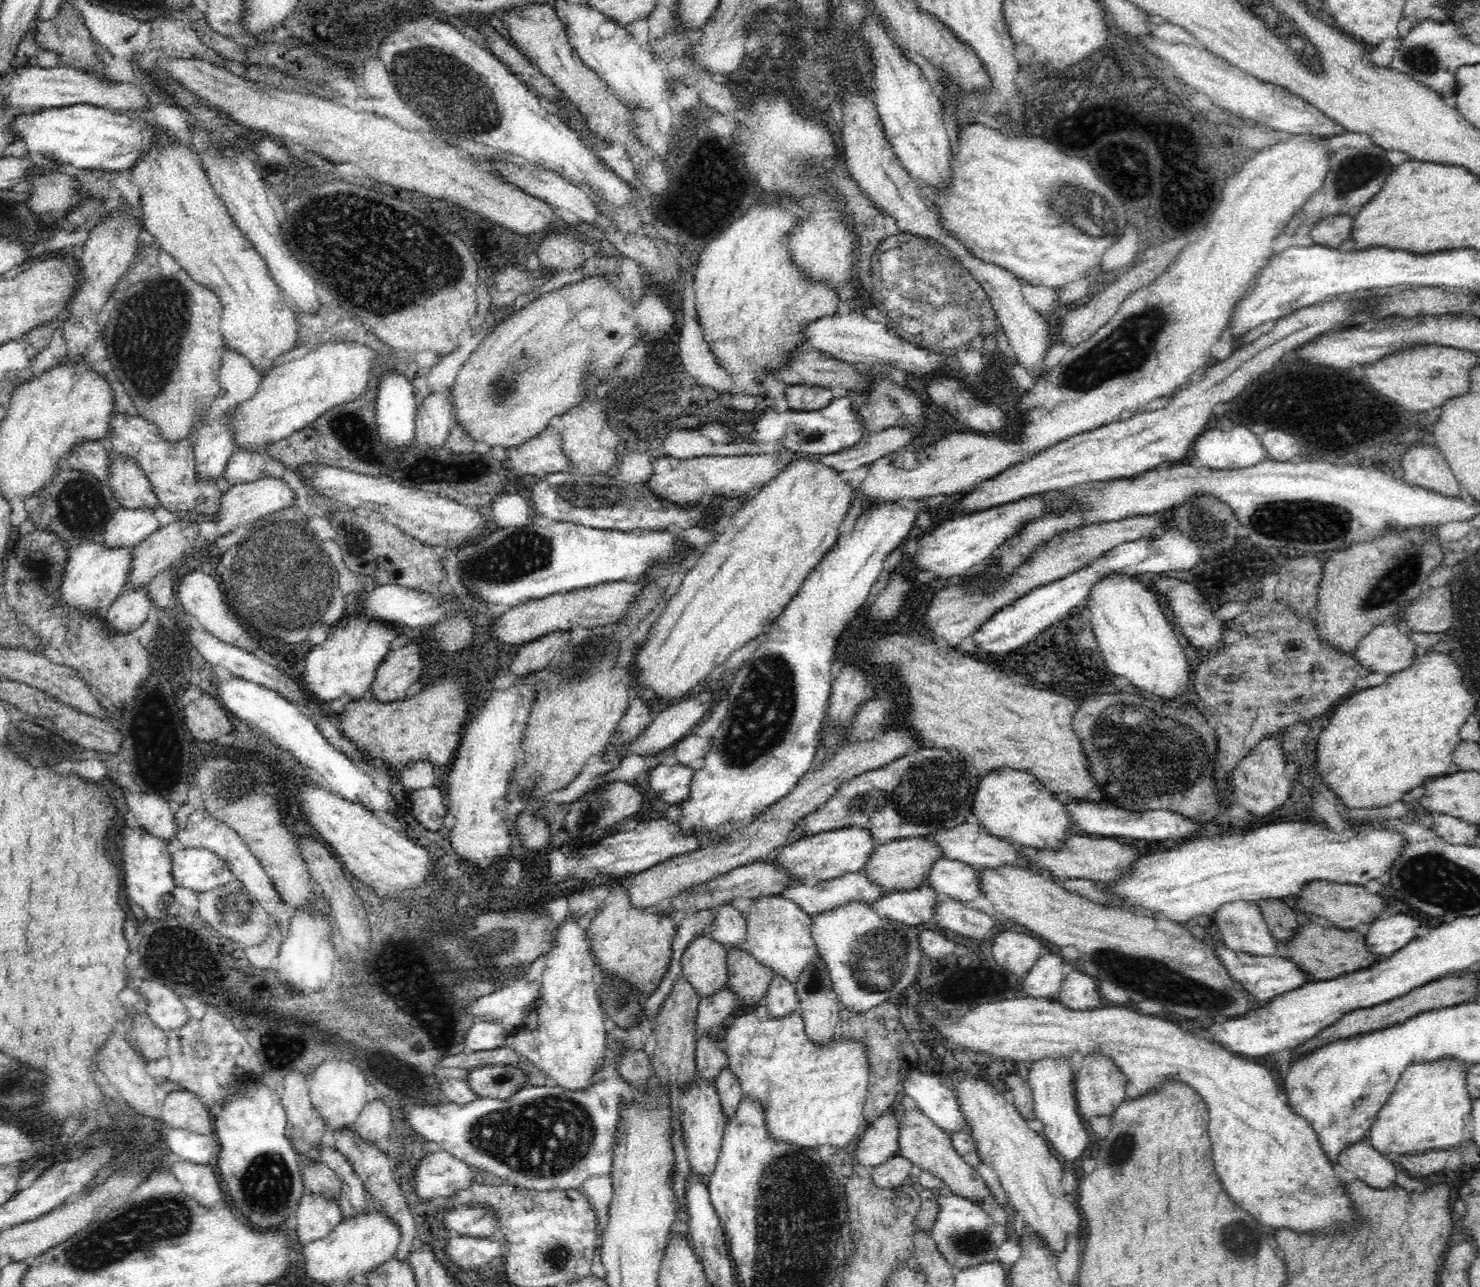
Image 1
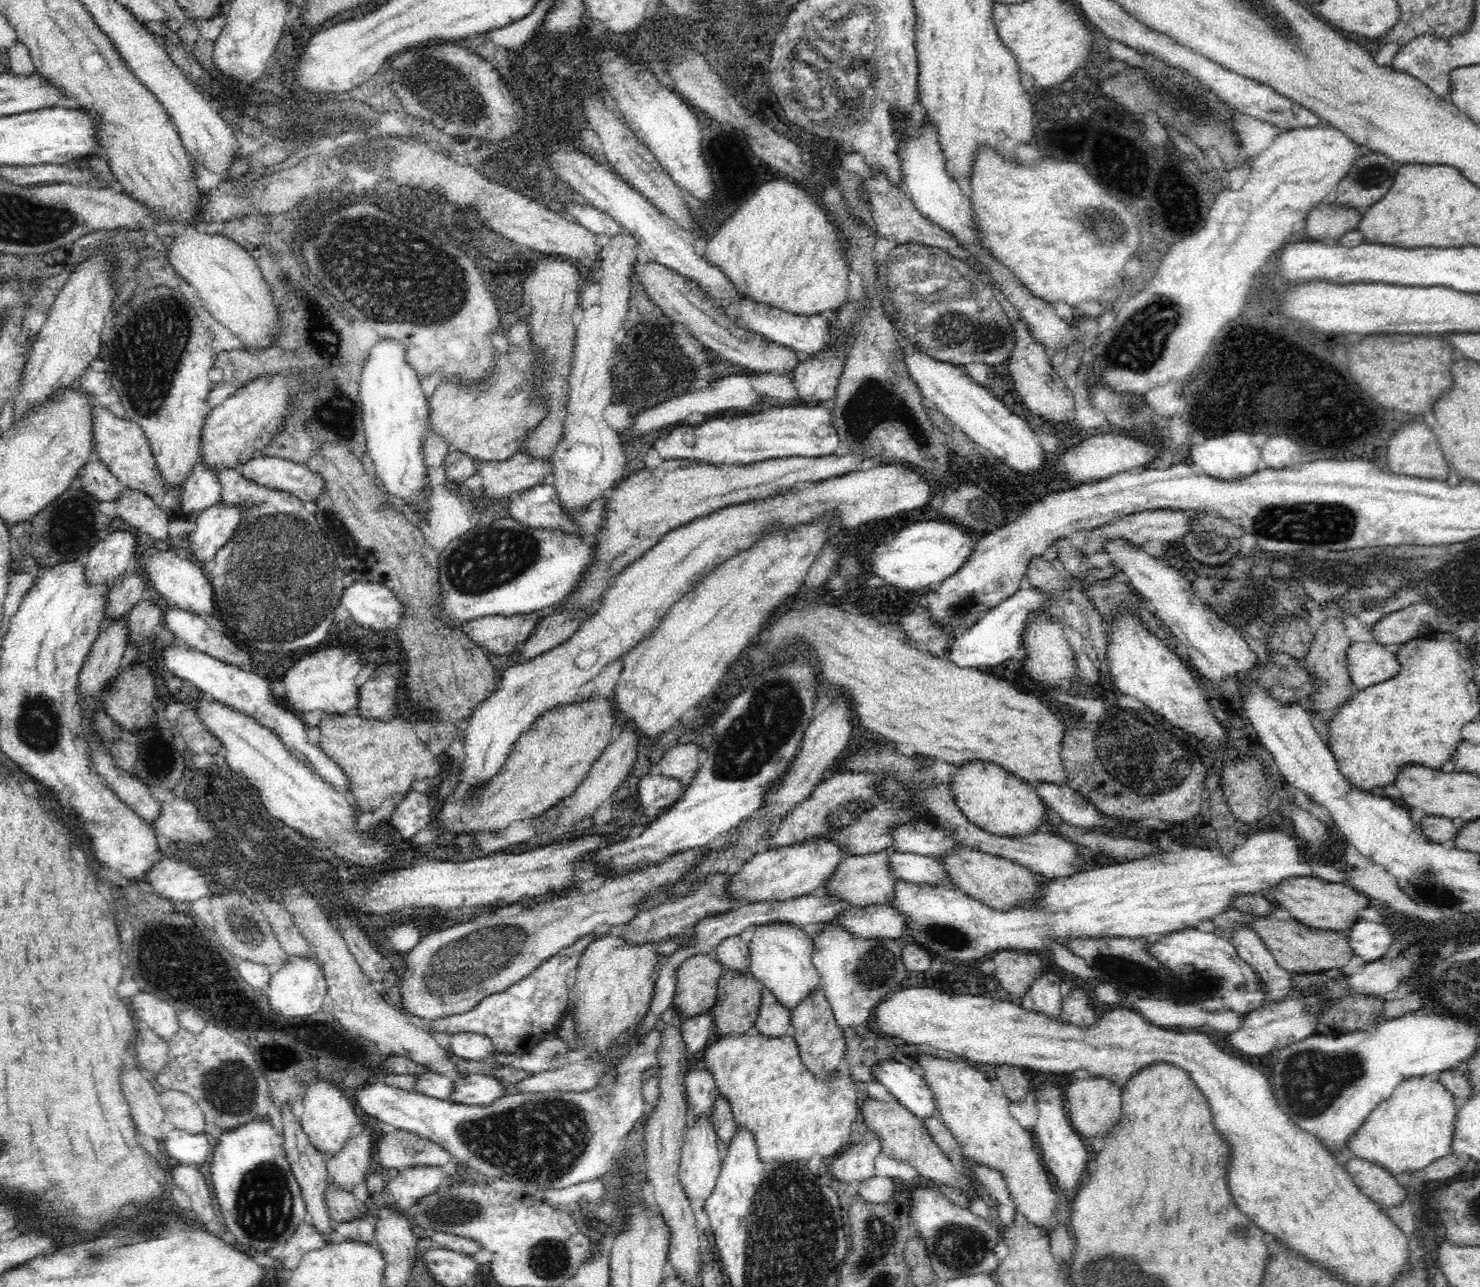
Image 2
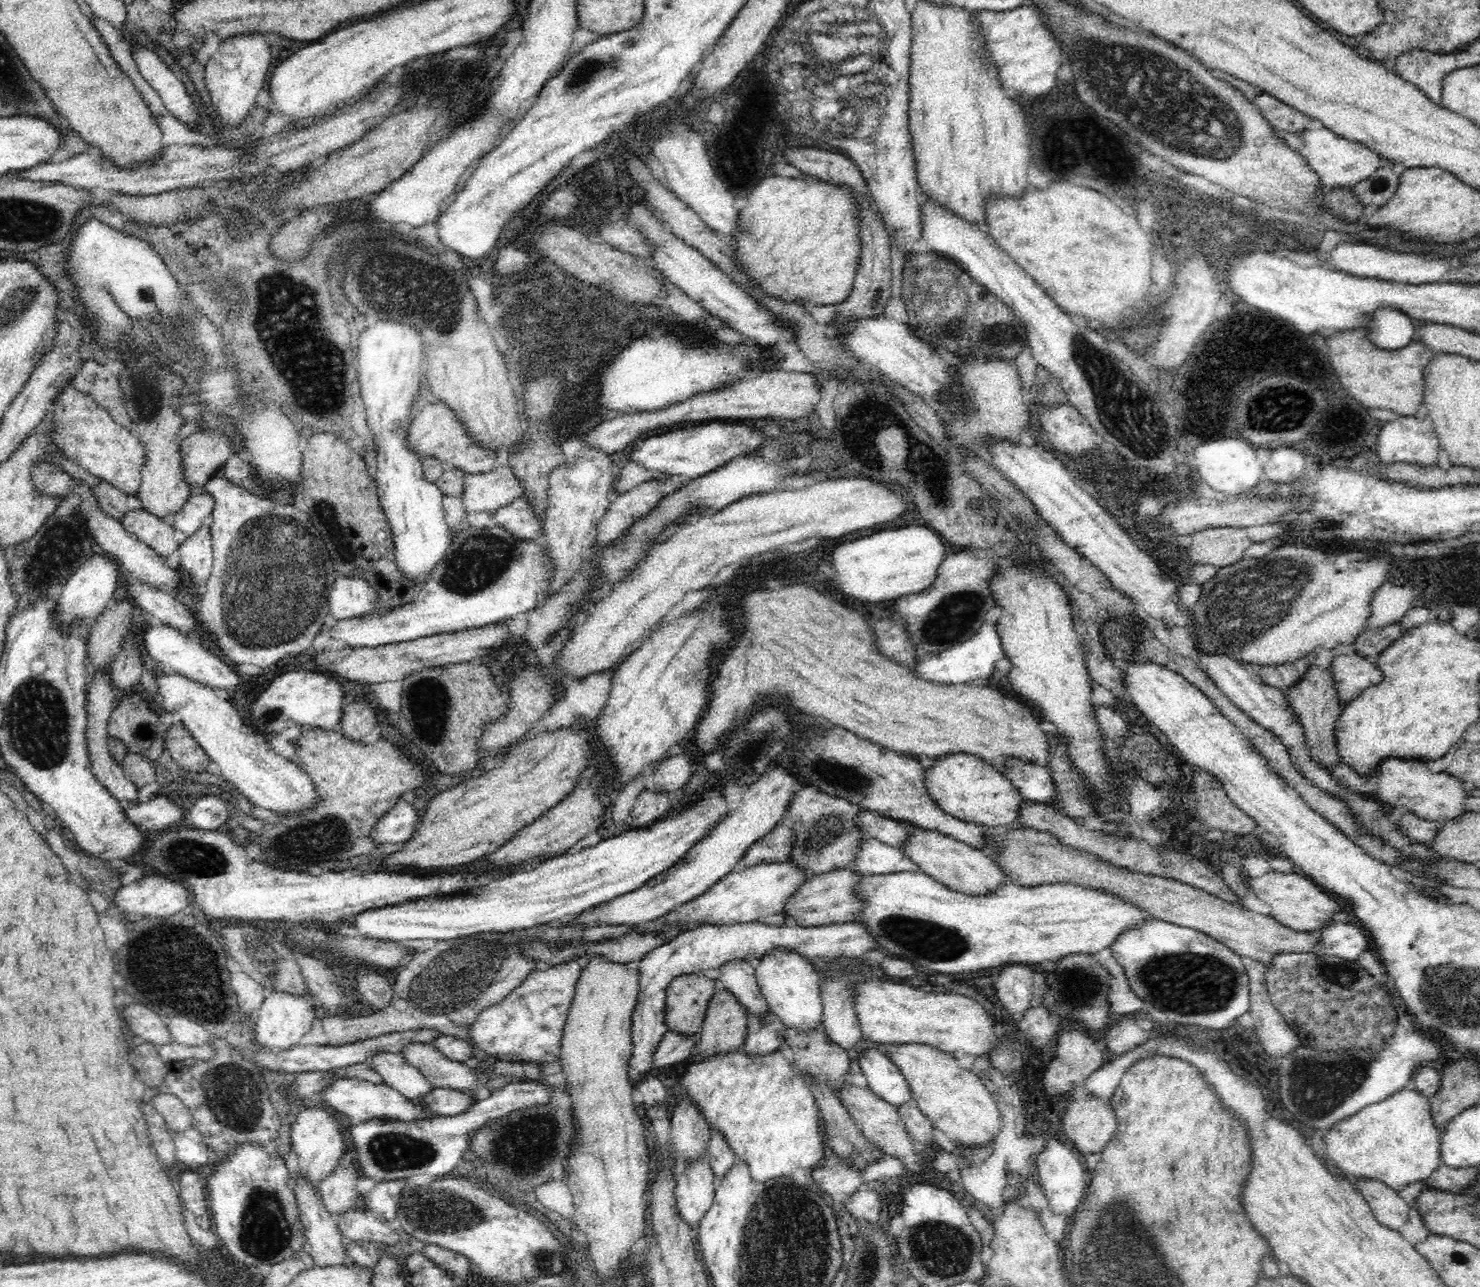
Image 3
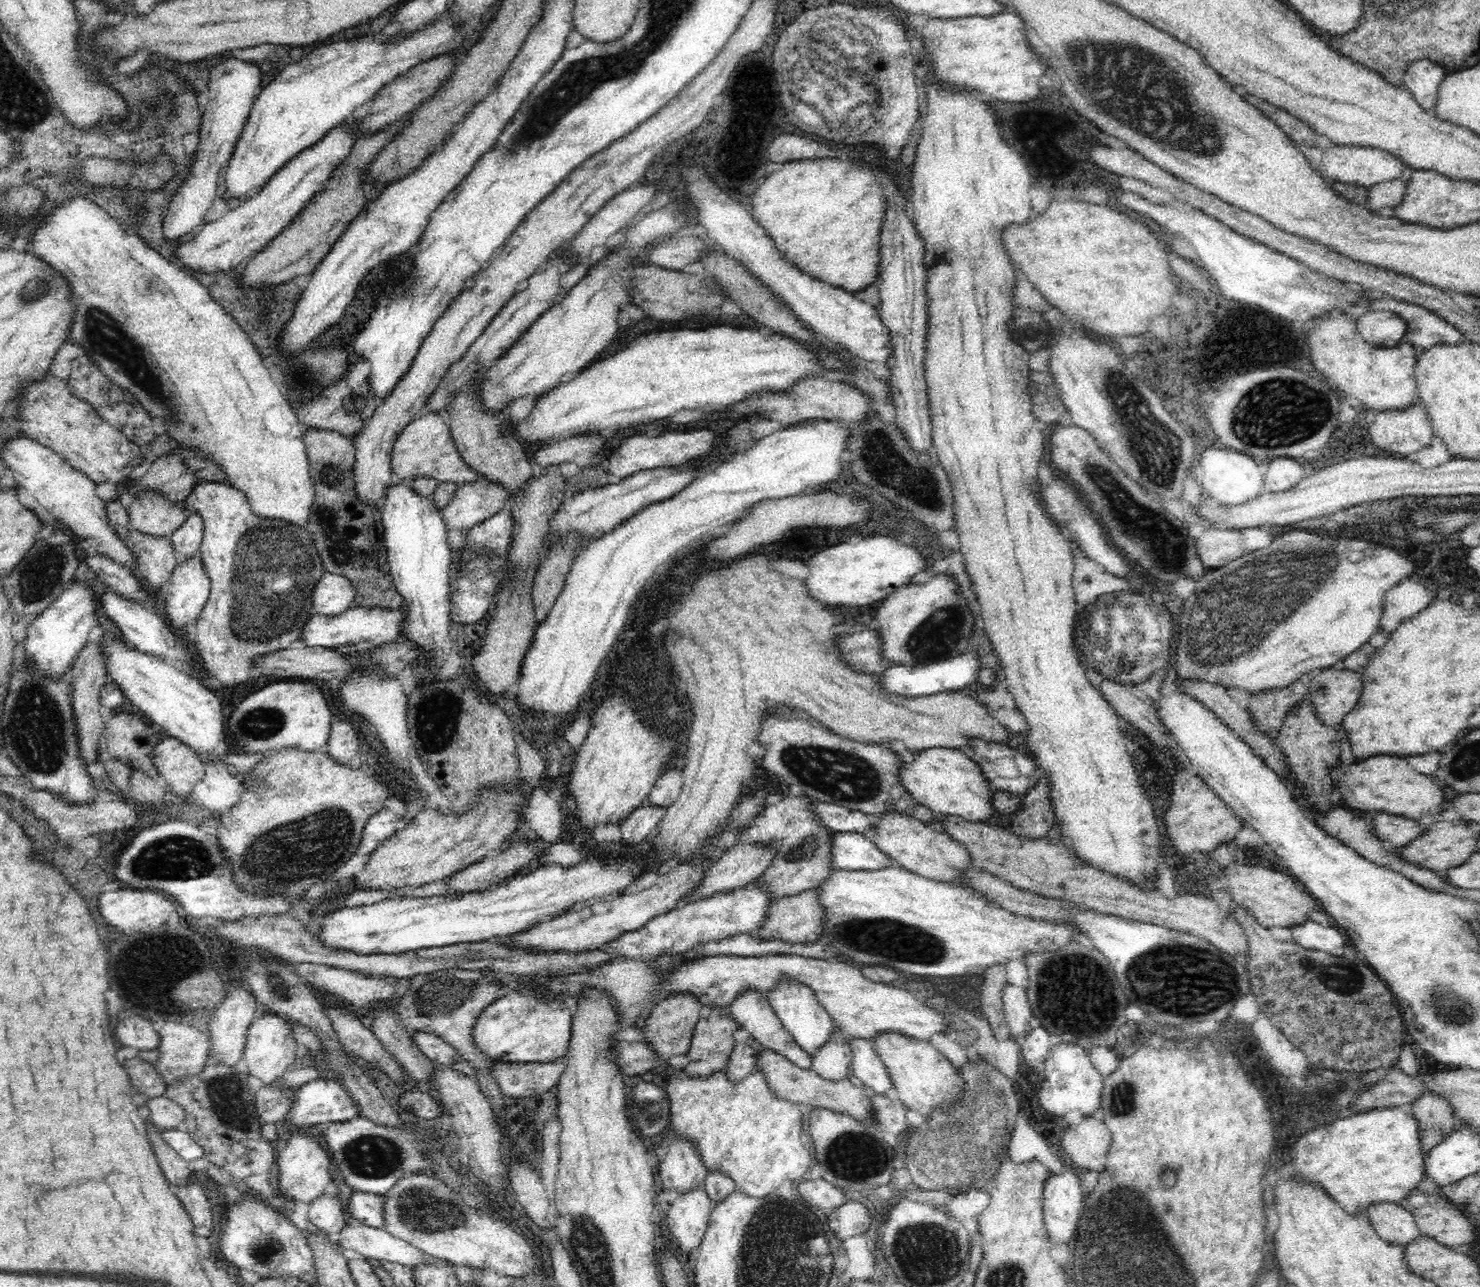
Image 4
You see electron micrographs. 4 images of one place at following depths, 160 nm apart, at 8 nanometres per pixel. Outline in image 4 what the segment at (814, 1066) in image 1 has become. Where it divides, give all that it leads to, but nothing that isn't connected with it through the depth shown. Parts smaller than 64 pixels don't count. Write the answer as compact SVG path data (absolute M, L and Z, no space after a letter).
M758 1068L742 1079L730 1079L726 1070L712 1075L673 1078L665 1093L669 1098L669 1127L665 1133L677 1133L697 1144L707 1172L725 1172L744 1194L764 1198L778 1189L784 1180L798 1181L810 1166L810 1154L802 1144L802 1106L800 1103L778 1097L770 1089L767 1074Z

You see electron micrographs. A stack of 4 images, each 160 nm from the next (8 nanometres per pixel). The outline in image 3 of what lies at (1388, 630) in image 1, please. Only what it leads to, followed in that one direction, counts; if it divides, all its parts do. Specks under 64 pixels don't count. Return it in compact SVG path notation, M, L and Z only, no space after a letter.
M1358 651L1350 655L1336 655L1332 669L1338 681L1339 701L1342 706L1352 702L1366 688L1378 684L1383 677L1378 662L1370 662Z

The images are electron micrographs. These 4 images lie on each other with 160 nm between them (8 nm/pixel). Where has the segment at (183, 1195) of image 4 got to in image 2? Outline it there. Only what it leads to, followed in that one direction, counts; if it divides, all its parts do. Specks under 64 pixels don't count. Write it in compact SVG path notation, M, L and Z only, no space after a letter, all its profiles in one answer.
M179 1164L170 1168L174 1184L177 1184L182 1190L186 1190L189 1195L191 1205L190 1209L200 1222L208 1224L214 1218L214 1208L212 1207L212 1198L210 1197L210 1188L206 1183L206 1178L200 1173L196 1166L184 1166Z

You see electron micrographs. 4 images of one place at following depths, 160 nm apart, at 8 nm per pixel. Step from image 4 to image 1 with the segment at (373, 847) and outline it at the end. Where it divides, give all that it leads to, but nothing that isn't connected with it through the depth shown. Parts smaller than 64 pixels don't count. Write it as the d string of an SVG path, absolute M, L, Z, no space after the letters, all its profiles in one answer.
M438 785L431 788L414 790L410 793L410 810L418 824L428 830L438 830L444 826L448 812L443 804L446 794Z

